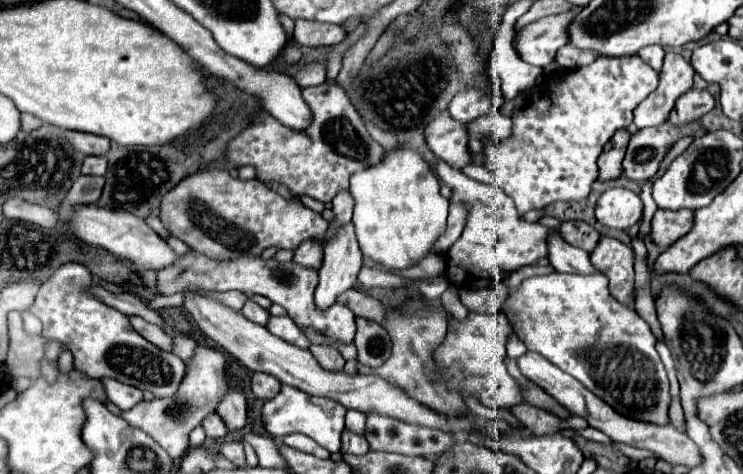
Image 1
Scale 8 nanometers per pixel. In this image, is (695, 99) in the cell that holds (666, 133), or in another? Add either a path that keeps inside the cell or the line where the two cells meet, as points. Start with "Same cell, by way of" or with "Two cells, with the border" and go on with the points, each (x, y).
Two cells, with the border (668, 120), (670, 121), (670, 124), (672, 124), (672, 126), (683, 126), (690, 122), (700, 121)

